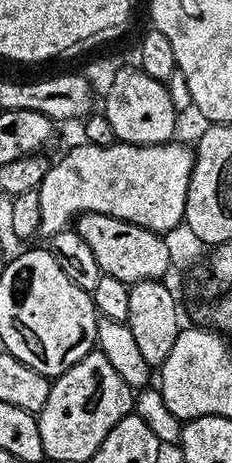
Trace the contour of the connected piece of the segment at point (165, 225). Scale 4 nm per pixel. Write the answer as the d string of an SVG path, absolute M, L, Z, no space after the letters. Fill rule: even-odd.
M178 140L164 141L161 145L128 145L114 143L97 146L88 143L75 145L56 165L52 164L38 187L41 199L41 223L39 233L51 238L57 231L68 228L73 218L81 213L104 213L129 223L137 223L160 235L183 221L185 199L189 191L189 179L195 166L195 154L190 148L178 145Z

